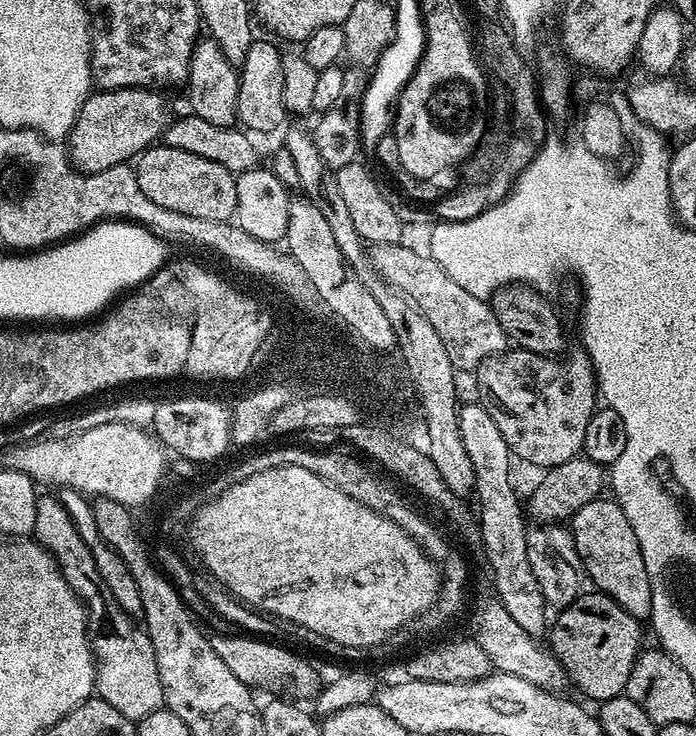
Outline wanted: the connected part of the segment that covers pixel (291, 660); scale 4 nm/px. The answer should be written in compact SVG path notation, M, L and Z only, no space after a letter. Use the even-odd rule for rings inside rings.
M236 634L240 636L215 636L211 637L212 649L214 654L218 654L218 658L222 658L222 662L226 662L226 666L230 666L230 674L234 674L234 678L238 678L243 684L249 686L255 686L255 684L261 684L264 688L284 688L288 687L290 691L297 692L300 696L308 696L308 698L315 697L316 693L320 691L322 687L322 679L303 660L300 656L295 656L292 652L287 652L287 647L281 646L276 642L269 642L264 638L249 638L244 634Z

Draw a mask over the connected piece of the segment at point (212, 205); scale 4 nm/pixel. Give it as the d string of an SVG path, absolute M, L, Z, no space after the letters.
M153 146L140 153L134 164L140 189L158 206L186 214L190 218L231 221L236 215L236 176L218 162L163 146Z

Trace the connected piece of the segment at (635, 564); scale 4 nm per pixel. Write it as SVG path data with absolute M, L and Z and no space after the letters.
M597 498L582 506L570 519L570 531L572 541L576 543L576 555L582 561L583 571L593 580L595 587L604 595L610 597L622 610L637 618L644 618L652 610L652 586L653 577L648 575L646 562L642 558L642 550L638 546L638 538L634 538L634 526L626 518L626 514L620 509L615 499Z

